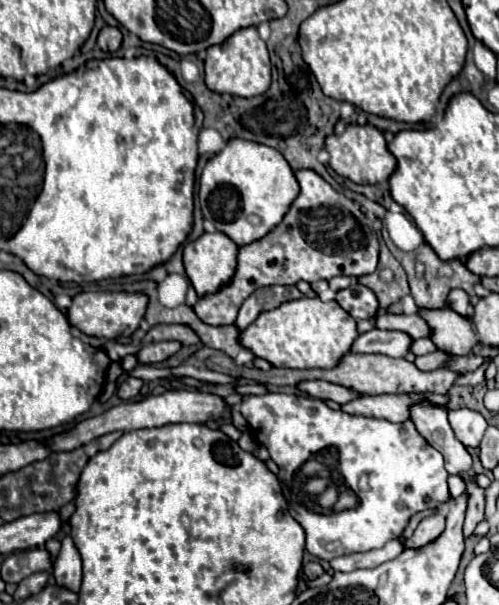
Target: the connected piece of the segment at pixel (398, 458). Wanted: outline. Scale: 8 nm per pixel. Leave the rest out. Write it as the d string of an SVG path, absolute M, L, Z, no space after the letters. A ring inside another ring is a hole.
M285 393L243 395L241 415L247 419L257 441L269 451L271 459L279 465L279 469L287 469L287 473L277 475L283 487L283 497L289 505L291 517L305 531L307 551L319 559L331 561L339 555L383 547L387 541L401 537L401 531L409 523L411 515L425 509L435 509L441 503L449 501L447 471L443 467L443 457L437 449L431 449L431 445L427 445L423 437L419 437L411 421L395 425L383 419L357 417L345 411L329 409L321 399ZM363 473L369 475L367 491L359 489L359 477ZM321 477L327 479L327 487L323 487L323 491L315 491L315 479ZM333 483L337 487L337 499L331 507L325 509L321 507L317 495L323 495L327 489L331 489Z

